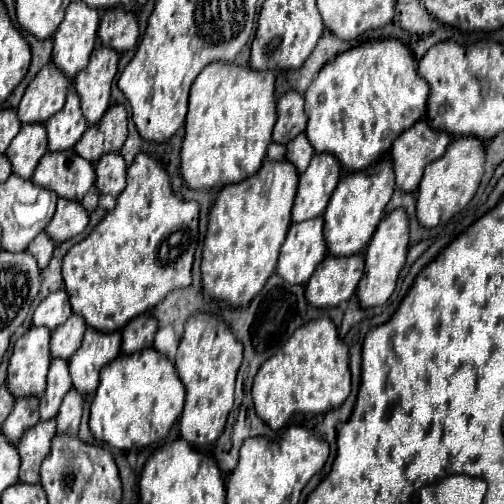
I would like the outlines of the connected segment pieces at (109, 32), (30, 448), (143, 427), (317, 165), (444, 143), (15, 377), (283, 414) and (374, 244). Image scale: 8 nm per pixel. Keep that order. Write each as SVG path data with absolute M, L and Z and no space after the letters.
M122 8L104 12L98 28L98 38L104 46L114 48L116 52L126 52L136 46L138 36L140 28L134 12L126 12Z
M44 420L32 426L22 434L16 448L22 458L20 468L20 482L24 484L38 484L40 482L40 464L48 456L52 438L56 434L56 420Z
M144 348L132 356L120 354L100 370L100 386L90 406L90 430L100 442L120 450L146 448L168 436L184 406L184 384L174 364L154 348Z
M314 154L308 170L300 174L292 208L292 222L322 216L340 178L340 162L328 154Z
M418 120L408 132L402 132L390 150L396 188L414 192L422 180L424 168L446 152L450 140L448 132L430 128L426 120Z
M32 326L16 340L10 362L6 386L14 398L42 396L46 390L46 374L50 366L50 330Z
M324 318L314 324L298 328L292 338L270 356L258 370L252 386L256 414L272 428L280 430L292 414L326 414L340 408L350 394L348 346L338 340L336 326Z
M402 208L386 214L382 222L378 224L368 248L366 248L366 266L364 266L364 276L360 278L358 284L358 302L360 308L372 308L384 304L390 294L396 288L398 274L406 262L406 250L408 250L408 218Z

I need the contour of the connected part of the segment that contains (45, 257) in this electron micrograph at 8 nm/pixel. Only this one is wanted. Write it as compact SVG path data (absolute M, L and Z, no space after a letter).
M42 232L40 236L36 236L36 238L32 240L32 244L26 248L26 252L30 252L30 254L36 258L36 262L40 264L40 268L44 270L44 268L48 266L50 258L52 258L54 248L56 248L54 242L52 242L48 236L44 236L44 232Z

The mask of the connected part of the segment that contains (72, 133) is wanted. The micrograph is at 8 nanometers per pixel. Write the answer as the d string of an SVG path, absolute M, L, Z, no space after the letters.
M70 92L64 108L56 112L56 116L52 116L44 126L48 132L48 150L70 150L86 130L86 118L82 116L78 94Z

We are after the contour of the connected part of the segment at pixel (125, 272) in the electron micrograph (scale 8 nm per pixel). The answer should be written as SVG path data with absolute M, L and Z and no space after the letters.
M138 154L136 160L134 160L134 164L128 168L128 184L126 184L124 192L118 196L116 208L92 230L92 234L90 234L86 240L74 244L74 246L68 250L68 254L64 256L64 264L62 264L64 288L66 288L68 296L70 296L70 304L72 304L74 314L82 316L88 326L92 326L92 328L96 328L96 330L100 330L100 332L116 332L116 330L124 328L124 324L126 324L128 320L132 320L134 316L140 316L140 314L148 312L150 308L154 308L160 300L164 300L164 296L166 296L168 292L172 292L172 290L176 290L176 288L186 288L186 286L190 286L190 282L192 282L190 270L192 270L196 240L198 240L198 204L196 204L196 202L186 202L186 200L182 200L178 194L174 194L172 188L170 188L170 180L168 180L166 170L164 170L154 158L150 158L148 154Z

